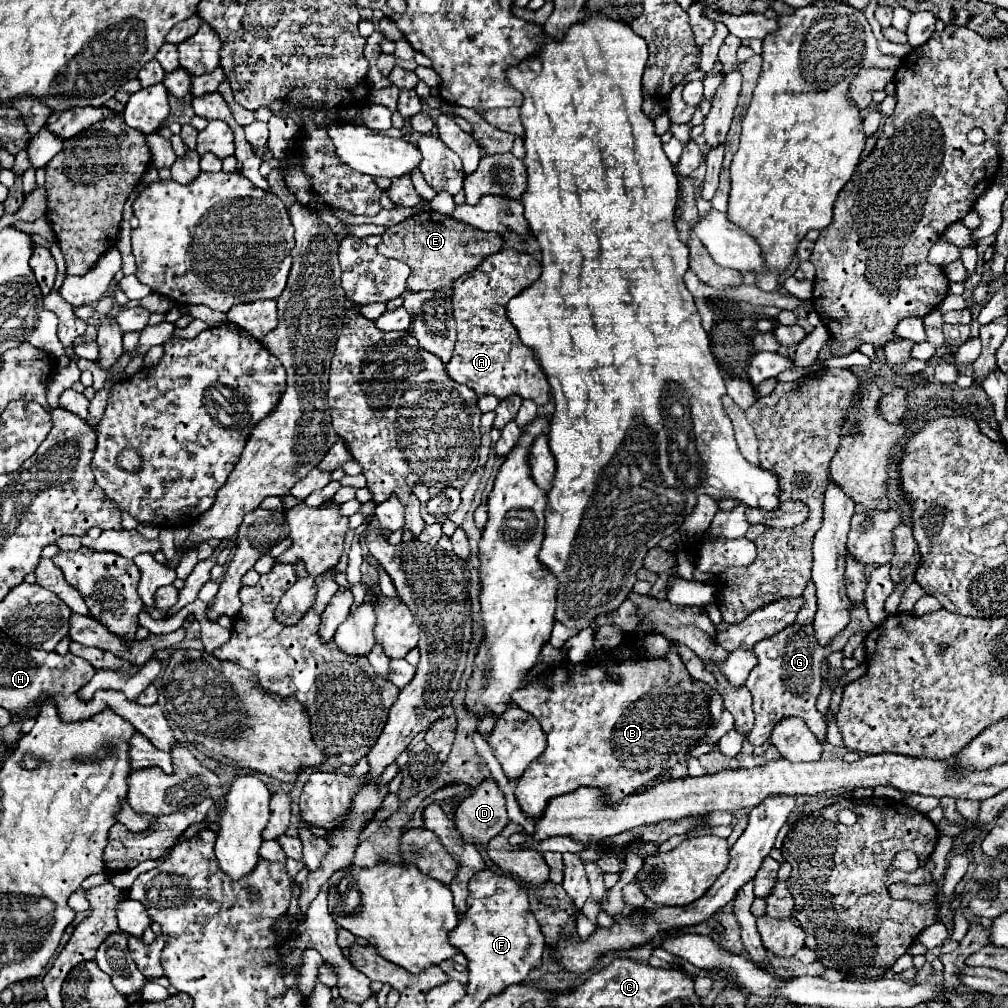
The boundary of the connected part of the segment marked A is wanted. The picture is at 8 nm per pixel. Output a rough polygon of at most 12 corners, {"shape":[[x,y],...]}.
{"shape":[[503,249],[453,283],[447,373],[479,397],[549,401],[505,315],[541,265]]}

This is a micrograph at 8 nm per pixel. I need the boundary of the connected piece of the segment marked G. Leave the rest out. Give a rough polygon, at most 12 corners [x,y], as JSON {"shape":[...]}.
{"shape":[[791,625],[753,647],[751,745],[777,721],[801,717],[821,743],[815,701],[829,649]]}

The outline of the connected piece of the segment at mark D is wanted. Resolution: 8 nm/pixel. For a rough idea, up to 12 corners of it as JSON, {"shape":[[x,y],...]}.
{"shape":[[493,777],[455,809],[467,843],[487,845],[509,823]]}

